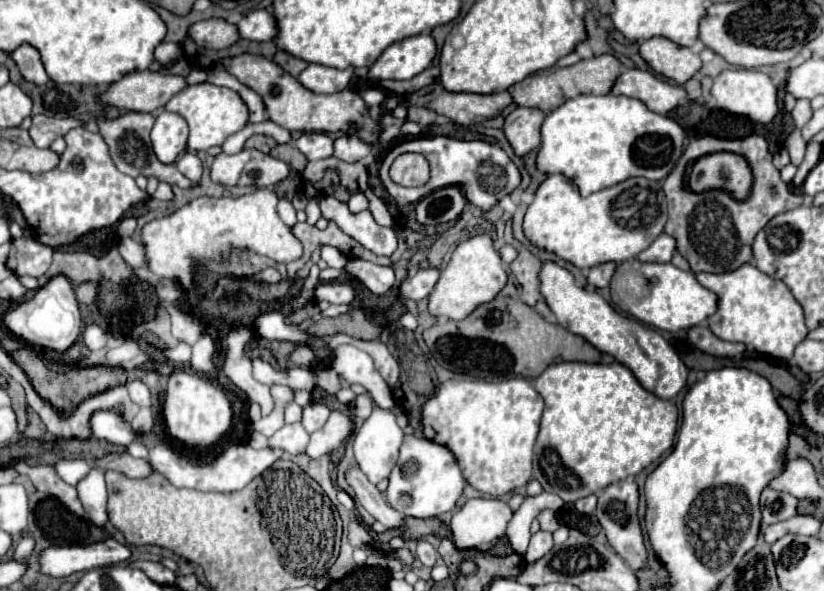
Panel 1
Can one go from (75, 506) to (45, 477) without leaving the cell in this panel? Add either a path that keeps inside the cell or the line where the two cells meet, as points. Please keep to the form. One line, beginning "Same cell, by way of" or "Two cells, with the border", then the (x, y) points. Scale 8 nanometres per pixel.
Same cell, by way of (60, 489)

